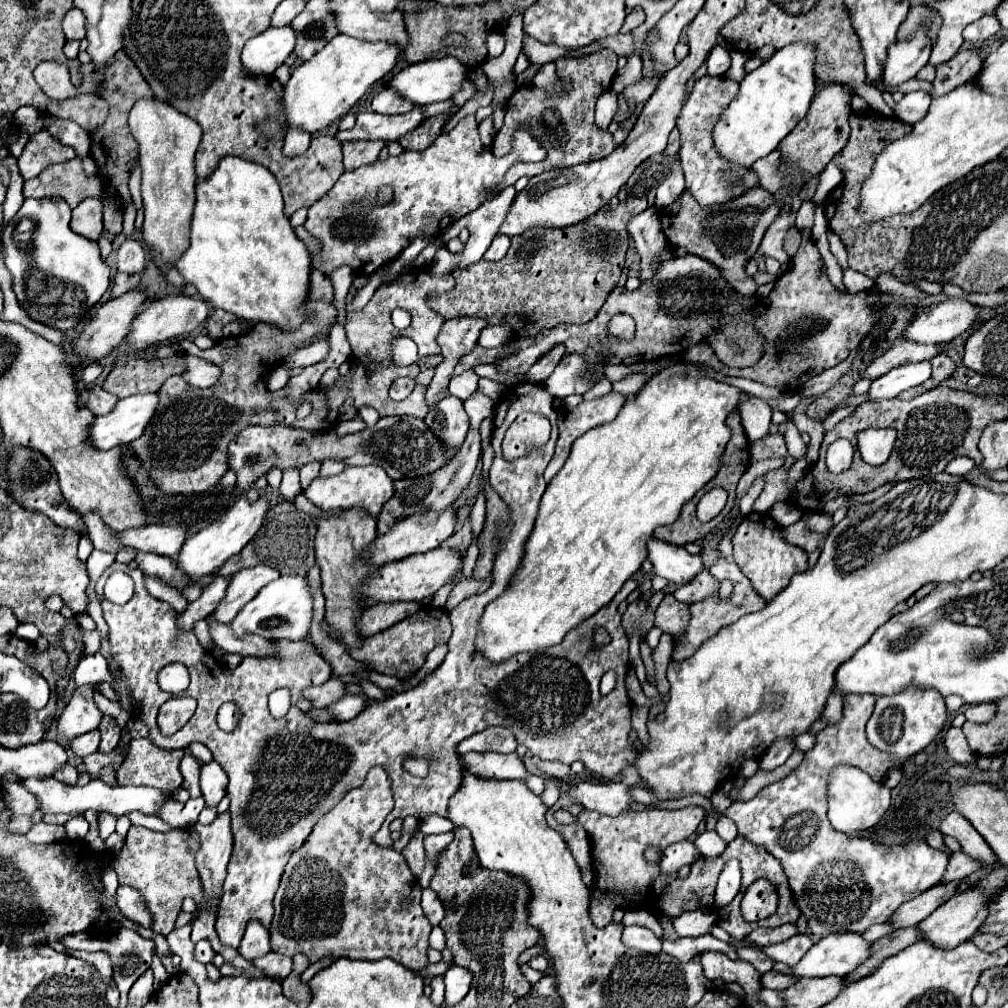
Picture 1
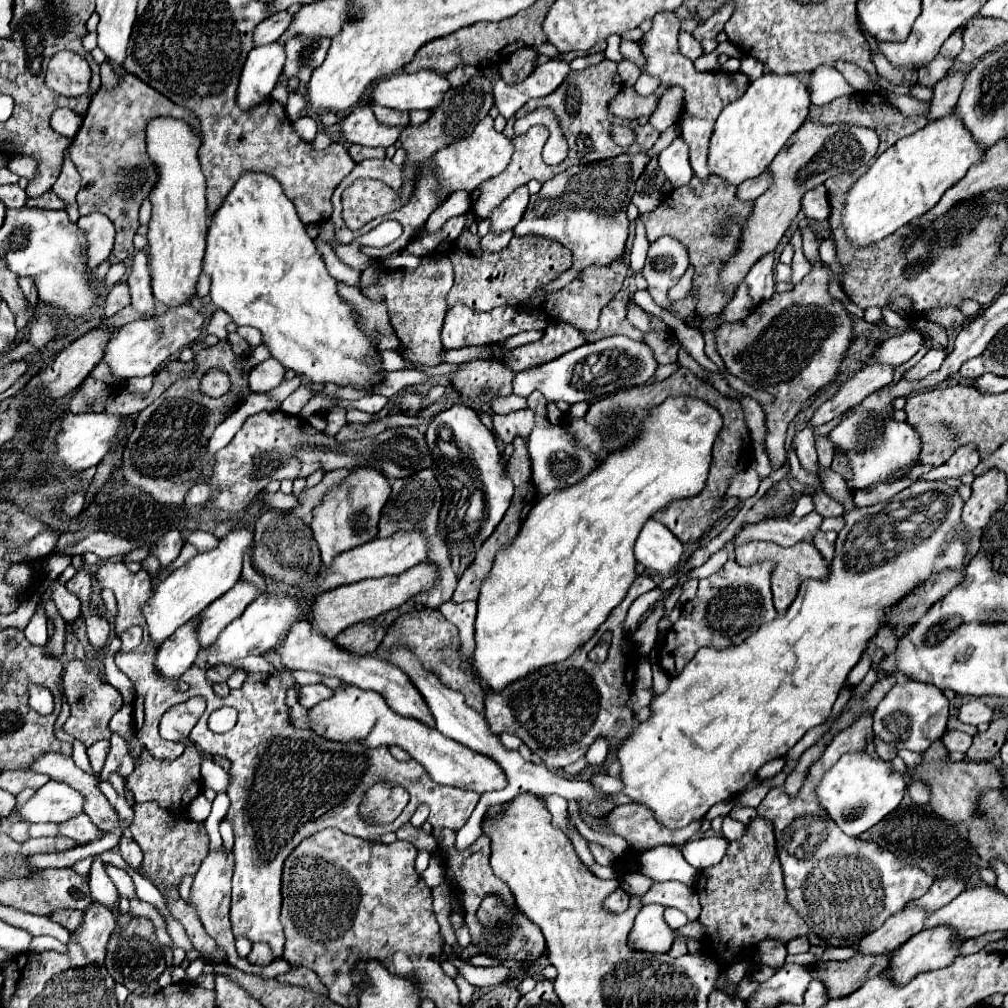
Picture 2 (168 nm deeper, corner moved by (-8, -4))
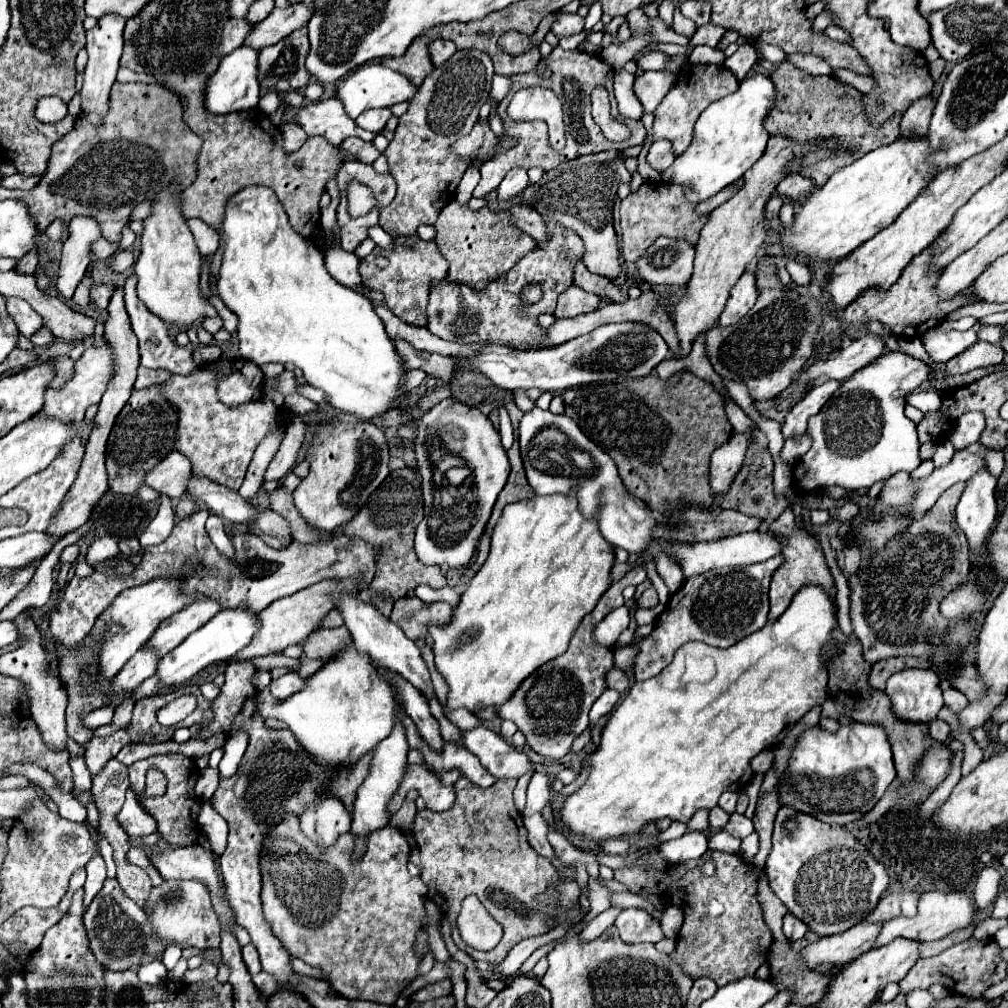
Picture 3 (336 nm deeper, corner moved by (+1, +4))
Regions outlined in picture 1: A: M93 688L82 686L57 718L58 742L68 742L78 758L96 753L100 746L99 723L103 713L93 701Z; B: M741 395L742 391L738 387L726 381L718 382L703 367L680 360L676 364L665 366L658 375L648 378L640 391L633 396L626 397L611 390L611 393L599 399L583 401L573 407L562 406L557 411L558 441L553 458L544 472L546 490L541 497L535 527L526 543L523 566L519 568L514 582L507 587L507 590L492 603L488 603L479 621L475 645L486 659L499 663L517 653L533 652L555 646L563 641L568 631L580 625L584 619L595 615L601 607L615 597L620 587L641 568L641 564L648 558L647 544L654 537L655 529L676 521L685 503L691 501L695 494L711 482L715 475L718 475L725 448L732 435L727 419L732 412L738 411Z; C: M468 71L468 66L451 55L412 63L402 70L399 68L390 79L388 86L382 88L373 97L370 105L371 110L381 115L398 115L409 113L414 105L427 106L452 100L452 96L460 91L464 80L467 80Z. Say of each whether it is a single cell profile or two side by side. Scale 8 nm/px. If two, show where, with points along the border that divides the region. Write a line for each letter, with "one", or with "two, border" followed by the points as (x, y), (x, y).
A: two, border (98, 728), (78, 734), (68, 742)
B: two, border (627, 397), (622, 407), (610, 421), (590, 428), (570, 446), (568, 457), (546, 484)
C: two, border (387, 86), (390, 86), (414, 104)

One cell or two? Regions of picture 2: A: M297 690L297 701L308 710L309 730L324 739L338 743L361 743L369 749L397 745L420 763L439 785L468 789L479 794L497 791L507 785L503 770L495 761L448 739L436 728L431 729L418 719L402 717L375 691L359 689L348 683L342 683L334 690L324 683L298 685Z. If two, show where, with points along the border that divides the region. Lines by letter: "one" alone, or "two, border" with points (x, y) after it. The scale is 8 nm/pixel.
A: two, border (332, 690), (329, 697), (317, 702), (308, 710)

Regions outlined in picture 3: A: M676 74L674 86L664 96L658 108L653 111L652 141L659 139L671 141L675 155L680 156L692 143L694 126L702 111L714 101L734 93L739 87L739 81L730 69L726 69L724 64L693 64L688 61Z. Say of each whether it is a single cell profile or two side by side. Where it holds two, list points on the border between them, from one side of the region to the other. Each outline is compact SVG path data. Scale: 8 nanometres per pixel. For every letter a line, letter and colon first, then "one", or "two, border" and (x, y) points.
A: one

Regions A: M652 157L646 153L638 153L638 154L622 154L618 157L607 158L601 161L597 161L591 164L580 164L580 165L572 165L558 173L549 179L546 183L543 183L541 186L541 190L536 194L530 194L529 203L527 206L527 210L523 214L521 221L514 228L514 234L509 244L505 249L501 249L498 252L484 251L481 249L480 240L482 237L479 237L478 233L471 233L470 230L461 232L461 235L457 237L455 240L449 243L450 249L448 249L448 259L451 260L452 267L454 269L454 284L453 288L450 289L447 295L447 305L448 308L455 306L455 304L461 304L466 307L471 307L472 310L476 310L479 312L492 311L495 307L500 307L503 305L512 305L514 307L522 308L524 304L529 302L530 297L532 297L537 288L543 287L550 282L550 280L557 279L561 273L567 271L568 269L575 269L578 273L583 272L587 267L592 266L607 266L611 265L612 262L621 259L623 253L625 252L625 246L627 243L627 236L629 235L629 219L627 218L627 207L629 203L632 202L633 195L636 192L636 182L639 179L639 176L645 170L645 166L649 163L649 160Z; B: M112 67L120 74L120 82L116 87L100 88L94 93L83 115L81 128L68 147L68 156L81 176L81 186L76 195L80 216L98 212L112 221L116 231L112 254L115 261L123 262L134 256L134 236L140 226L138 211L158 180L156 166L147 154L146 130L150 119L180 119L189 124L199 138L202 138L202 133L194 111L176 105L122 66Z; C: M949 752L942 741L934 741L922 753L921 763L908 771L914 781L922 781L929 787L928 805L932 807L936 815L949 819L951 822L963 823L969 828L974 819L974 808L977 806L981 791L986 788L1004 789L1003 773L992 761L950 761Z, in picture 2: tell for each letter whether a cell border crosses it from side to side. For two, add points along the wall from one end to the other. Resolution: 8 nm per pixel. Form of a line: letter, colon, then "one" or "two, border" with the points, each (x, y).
A: two, border (515, 235), (531, 233), (558, 240), (571, 253), (573, 259), (572, 267)
B: one
C: one

